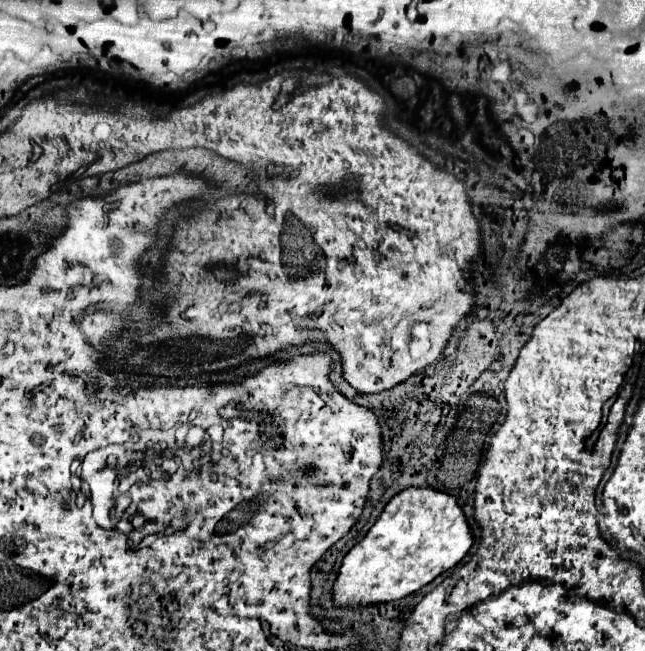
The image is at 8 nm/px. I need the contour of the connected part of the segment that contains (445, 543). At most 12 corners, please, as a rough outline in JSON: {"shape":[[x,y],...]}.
{"shape":[[431,486],[389,500],[345,556],[335,606],[401,600],[473,532]]}

